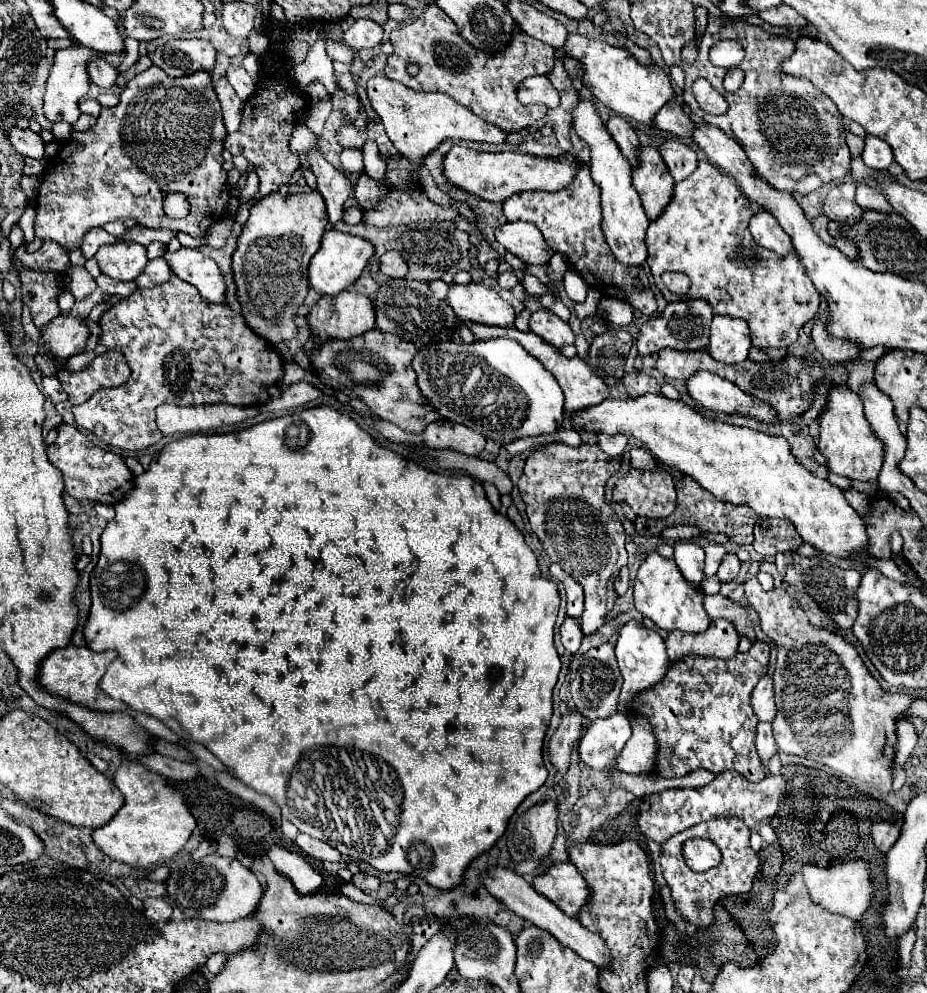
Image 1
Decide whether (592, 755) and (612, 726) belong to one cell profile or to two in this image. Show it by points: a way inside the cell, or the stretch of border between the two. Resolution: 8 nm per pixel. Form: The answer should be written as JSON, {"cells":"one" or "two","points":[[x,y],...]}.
{"cells":"one","points":[[597,739]]}

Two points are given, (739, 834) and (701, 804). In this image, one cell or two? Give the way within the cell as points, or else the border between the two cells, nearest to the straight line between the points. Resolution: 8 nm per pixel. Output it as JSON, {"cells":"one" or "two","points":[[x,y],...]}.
{"cells":"two","points":[[688,829],[689,827],[697,826],[699,823],[709,822],[716,818],[741,818],[742,822],[745,822],[745,825],[752,831]]}

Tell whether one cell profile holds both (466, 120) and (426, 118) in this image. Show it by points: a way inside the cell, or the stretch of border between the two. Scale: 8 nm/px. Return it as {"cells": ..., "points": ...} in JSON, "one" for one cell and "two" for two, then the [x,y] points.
{"cells":"one","points":[[446,118]]}

